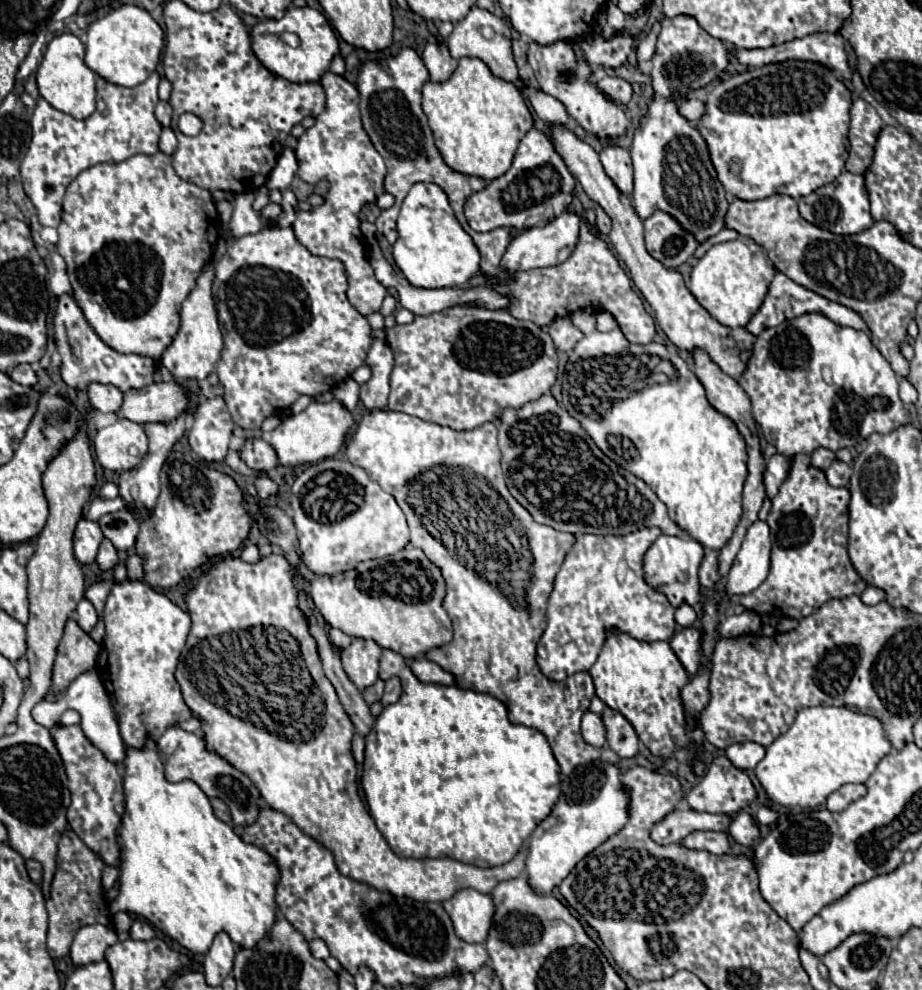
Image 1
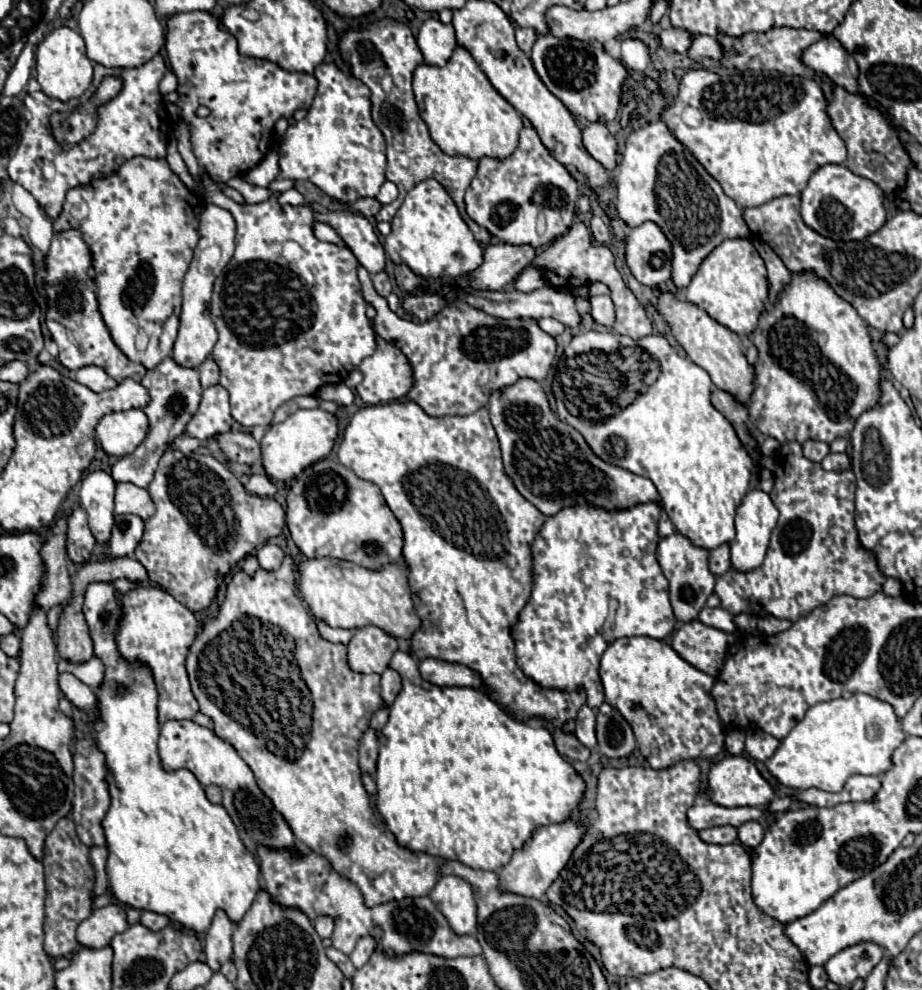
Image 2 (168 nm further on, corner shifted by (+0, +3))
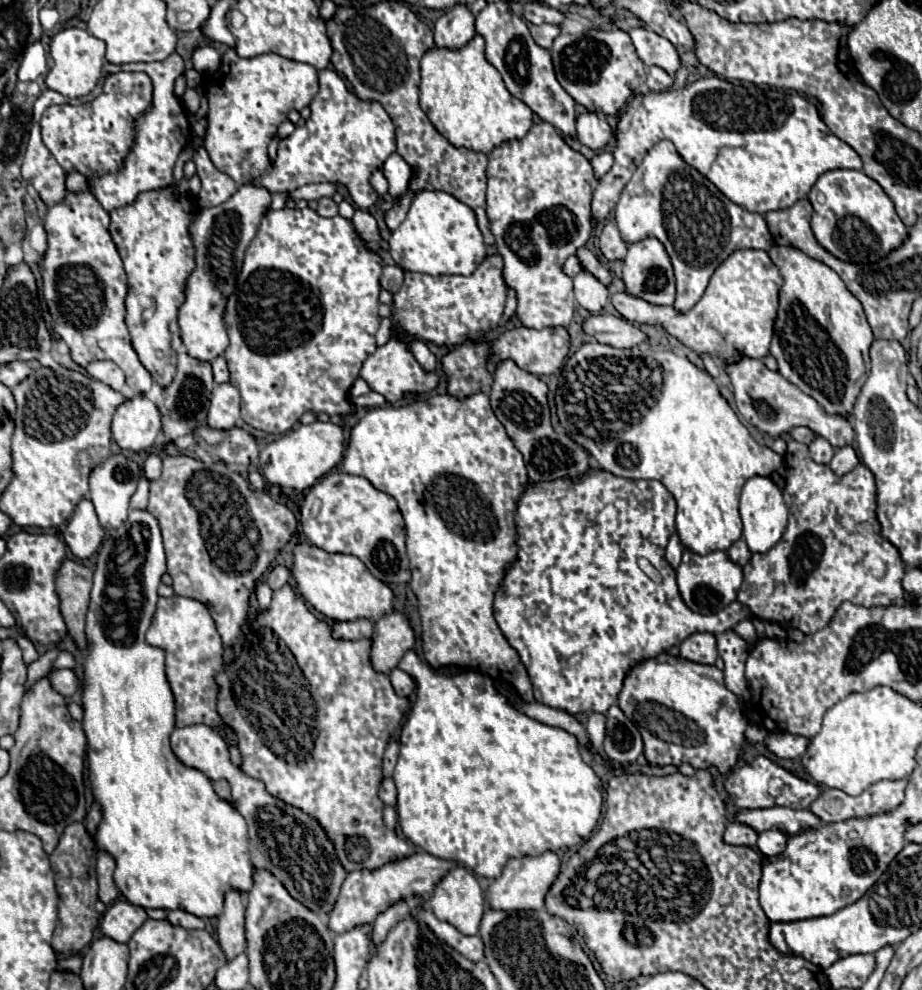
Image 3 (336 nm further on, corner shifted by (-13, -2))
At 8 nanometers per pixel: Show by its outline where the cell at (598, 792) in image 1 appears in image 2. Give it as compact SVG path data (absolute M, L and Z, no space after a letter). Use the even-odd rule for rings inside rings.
M571 819L561 823L561 825L537 827L535 833L531 835L531 839L525 843L525 847L521 851L515 851L511 861L499 871L499 875L497 875L499 889L543 901L545 891L559 877L559 871L567 865L573 849L583 839L583 833L585 833L585 825L577 825Z

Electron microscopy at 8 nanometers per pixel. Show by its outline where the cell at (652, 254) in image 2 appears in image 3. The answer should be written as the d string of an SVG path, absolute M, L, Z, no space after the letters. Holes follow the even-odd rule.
M646 238L634 244L628 244L628 254L622 266L622 280L626 284L626 292L644 298L652 304L672 306L676 298L676 278L670 256L658 238Z

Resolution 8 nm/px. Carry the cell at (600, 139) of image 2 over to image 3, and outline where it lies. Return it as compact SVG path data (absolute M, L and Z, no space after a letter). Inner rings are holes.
M592 112L578 116L576 132L580 144L592 148L594 152L604 150L614 140L614 130L610 128L610 124Z

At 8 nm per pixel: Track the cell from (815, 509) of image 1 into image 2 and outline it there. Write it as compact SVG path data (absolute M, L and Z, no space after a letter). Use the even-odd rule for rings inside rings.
M787 441L775 455L775 463L779 473L775 473L775 487L769 493L775 507L779 509L779 523L771 533L769 553L761 569L753 569L753 573L737 573L729 569L721 575L715 583L715 593L721 599L723 609L733 615L747 613L747 615L773 615L777 619L799 621L807 617L817 605L827 603L833 595L851 595L851 597L871 597L873 593L881 591L885 583L885 575L879 571L877 559L873 551L861 547L857 529L855 529L855 475L851 469L841 473L825 471L819 463L813 463L803 457L801 445L797 441Z

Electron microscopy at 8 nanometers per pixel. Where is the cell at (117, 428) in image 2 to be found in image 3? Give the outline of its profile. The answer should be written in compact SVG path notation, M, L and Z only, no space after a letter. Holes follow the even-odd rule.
M134 396L118 406L112 420L112 436L122 450L144 454L160 432L160 412L146 396Z

